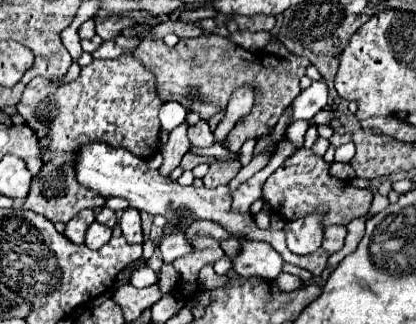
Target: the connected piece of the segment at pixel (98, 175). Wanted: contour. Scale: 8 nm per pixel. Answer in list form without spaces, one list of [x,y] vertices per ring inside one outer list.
[[[93,142],[93,144],[85,144],[81,150],[75,152],[75,178],[81,186],[89,188],[91,192],[99,194],[99,196],[123,196],[125,200],[129,200],[129,206],[137,208],[137,210],[145,210],[149,214],[163,214],[169,222],[175,220],[175,212],[177,208],[189,208],[195,218],[209,218],[219,222],[221,226],[225,226],[231,234],[245,234],[249,240],[263,240],[269,242],[281,256],[283,260],[287,260],[289,264],[295,264],[299,268],[305,268],[309,272],[313,272],[315,276],[319,276],[325,270],[327,258],[329,254],[325,250],[315,250],[313,254],[307,256],[297,256],[293,252],[287,250],[284,230],[259,230],[255,226],[253,216],[241,216],[231,212],[231,194],[227,190],[227,186],[217,186],[217,188],[205,188],[205,186],[181,186],[173,180],[167,180],[165,176],[161,176],[157,170],[149,170],[145,160],[137,158],[133,152],[129,152],[127,148],[113,148],[111,144],[105,142]]]

